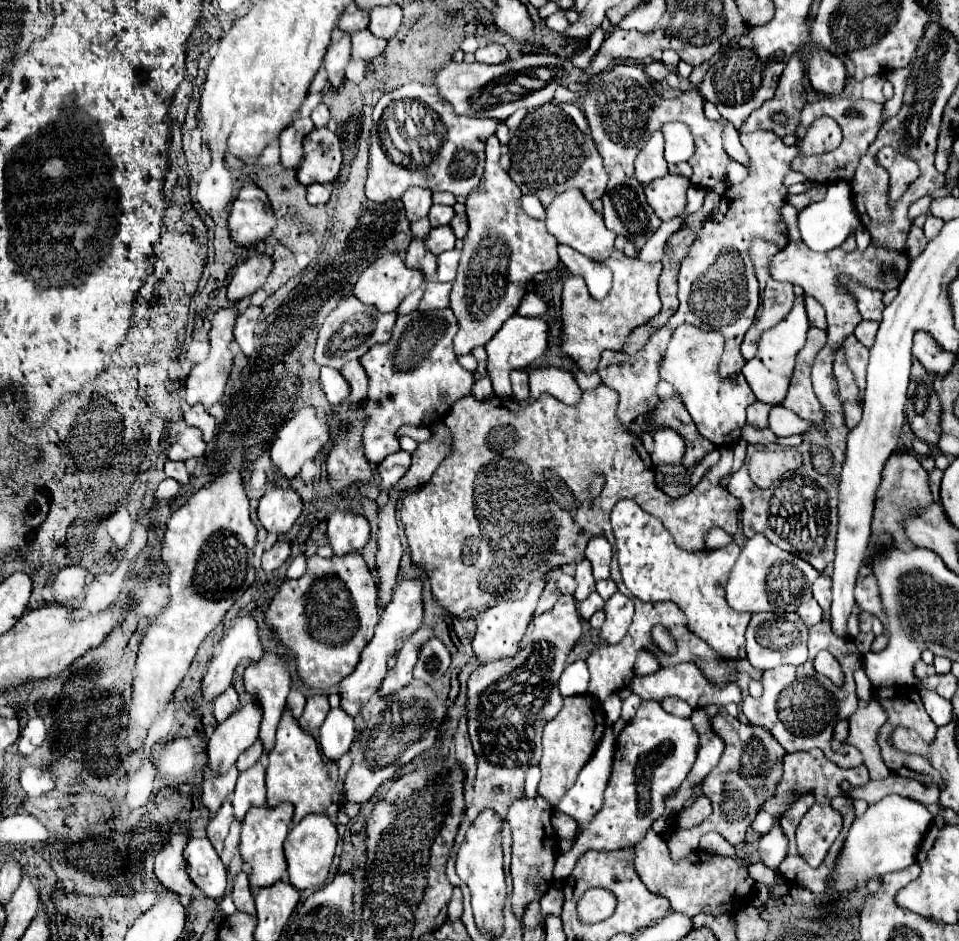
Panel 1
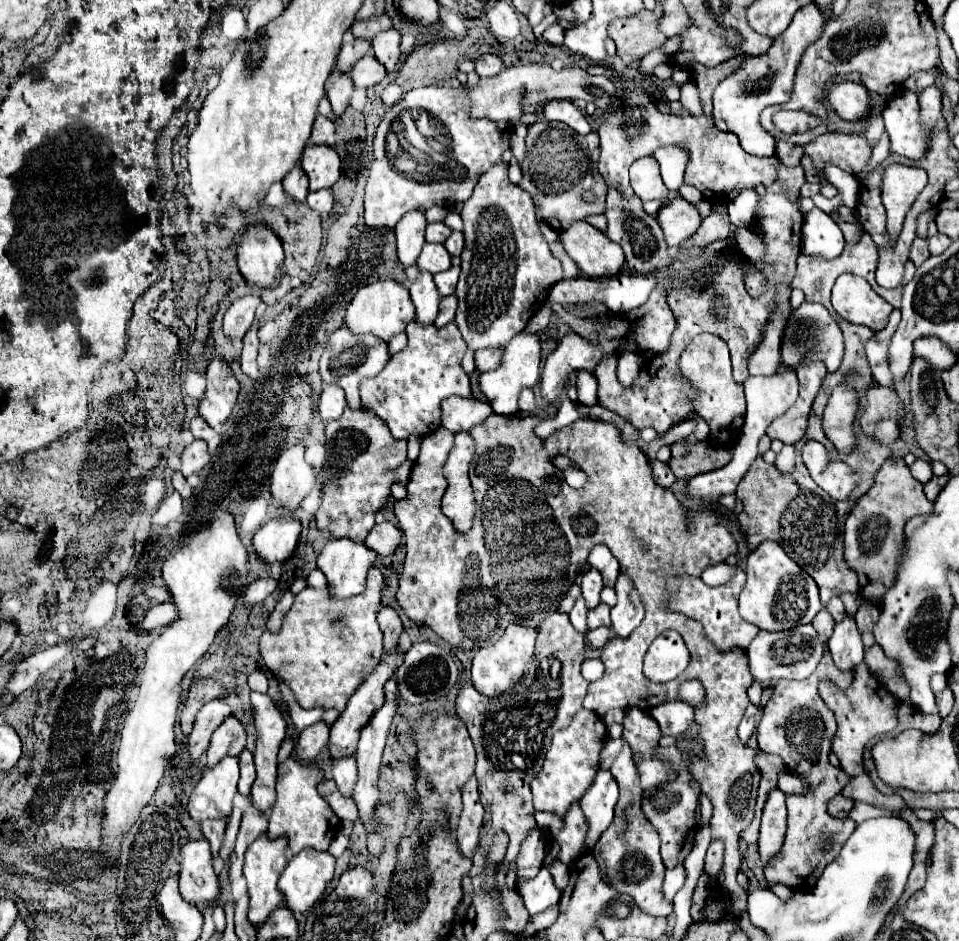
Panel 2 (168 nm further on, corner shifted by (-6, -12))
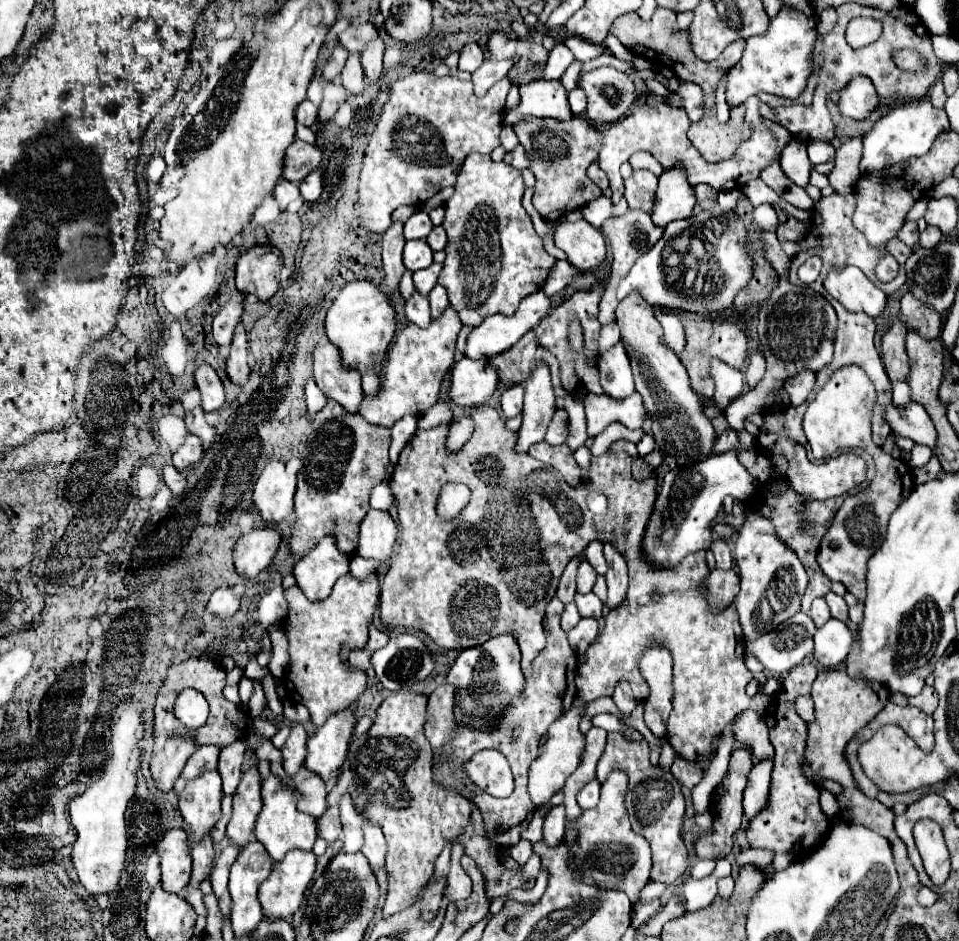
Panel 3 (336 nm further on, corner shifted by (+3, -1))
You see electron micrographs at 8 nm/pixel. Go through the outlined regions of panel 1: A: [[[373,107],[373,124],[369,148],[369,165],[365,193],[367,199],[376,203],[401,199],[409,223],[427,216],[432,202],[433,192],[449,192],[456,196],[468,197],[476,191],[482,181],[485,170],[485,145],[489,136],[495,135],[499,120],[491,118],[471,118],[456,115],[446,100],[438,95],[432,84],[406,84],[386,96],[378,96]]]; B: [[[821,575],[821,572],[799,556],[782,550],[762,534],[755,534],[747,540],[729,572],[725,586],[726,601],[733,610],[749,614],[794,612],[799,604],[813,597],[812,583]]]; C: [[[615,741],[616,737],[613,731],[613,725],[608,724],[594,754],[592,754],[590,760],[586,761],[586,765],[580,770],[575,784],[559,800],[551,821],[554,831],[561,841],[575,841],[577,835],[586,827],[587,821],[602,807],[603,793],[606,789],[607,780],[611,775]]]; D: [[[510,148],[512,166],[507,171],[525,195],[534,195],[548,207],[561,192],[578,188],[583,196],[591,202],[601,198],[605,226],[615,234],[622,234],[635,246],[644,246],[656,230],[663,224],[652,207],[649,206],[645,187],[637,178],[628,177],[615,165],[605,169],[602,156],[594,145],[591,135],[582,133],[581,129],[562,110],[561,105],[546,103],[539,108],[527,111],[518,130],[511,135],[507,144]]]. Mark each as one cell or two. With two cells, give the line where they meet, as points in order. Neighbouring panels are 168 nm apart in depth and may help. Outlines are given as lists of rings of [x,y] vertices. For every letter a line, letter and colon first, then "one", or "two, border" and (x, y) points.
A: two, border (433, 191), (428, 187), (412, 185), (401, 198)
B: one
C: two, border (556, 810), (571, 815), (577, 821), (578, 833)
D: two, border (608, 170), (605, 191), (601, 197)

